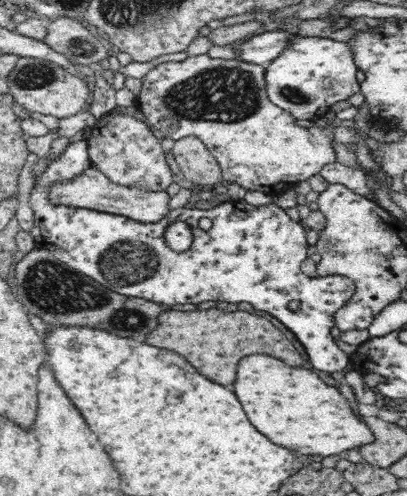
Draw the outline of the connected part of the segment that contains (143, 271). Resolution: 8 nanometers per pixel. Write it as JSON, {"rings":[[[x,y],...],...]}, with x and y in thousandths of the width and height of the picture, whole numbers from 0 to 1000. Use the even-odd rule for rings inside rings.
{"rings":[[[214,284],[172,286],[147,313],[128,323],[108,349],[93,355],[71,397],[71,413],[84,425],[84,456],[76,462],[88,500],[118,502],[135,528],[160,532],[199,552],[216,554],[231,567],[265,583],[314,599],[339,599],[359,607],[398,615],[457,615],[457,611],[496,611],[496,607],[560,607],[560,611],[612,611],[634,623],[661,631],[693,649],[713,665],[737,694],[747,698],[762,732],[786,748],[845,748],[860,730],[860,720],[830,702],[813,663],[823,659],[821,637],[828,623],[845,619],[875,581],[865,563],[845,556],[801,556],[767,560],[752,556],[737,534],[752,522],[757,486],[754,460],[722,446],[698,421],[678,411],[624,415],[602,403],[545,405],[521,421],[486,419],[420,421],[383,450],[329,446],[295,431],[263,431],[226,421],[177,417],[167,413],[128,413],[115,399],[115,385],[138,367],[160,367],[194,355],[206,343],[226,339],[219,319]],[[511,438],[521,458],[504,466],[486,456],[486,444]],[[428,446],[452,446],[467,456],[477,486],[467,502],[437,510],[408,494],[403,466]],[[730,603],[740,617],[722,631],[708,621],[708,611]]]}

